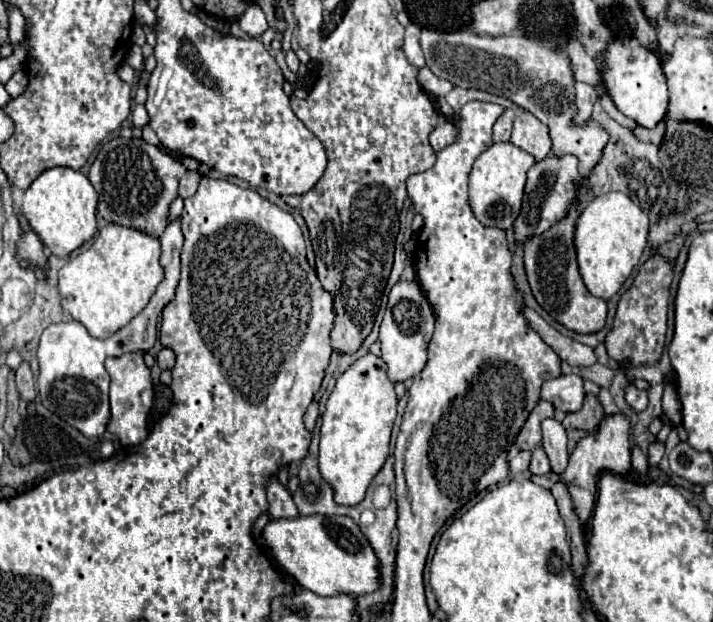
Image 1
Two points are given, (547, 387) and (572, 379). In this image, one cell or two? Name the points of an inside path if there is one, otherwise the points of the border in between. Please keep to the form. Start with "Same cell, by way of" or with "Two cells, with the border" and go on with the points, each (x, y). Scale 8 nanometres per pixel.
Same cell, by way of (559, 385)

